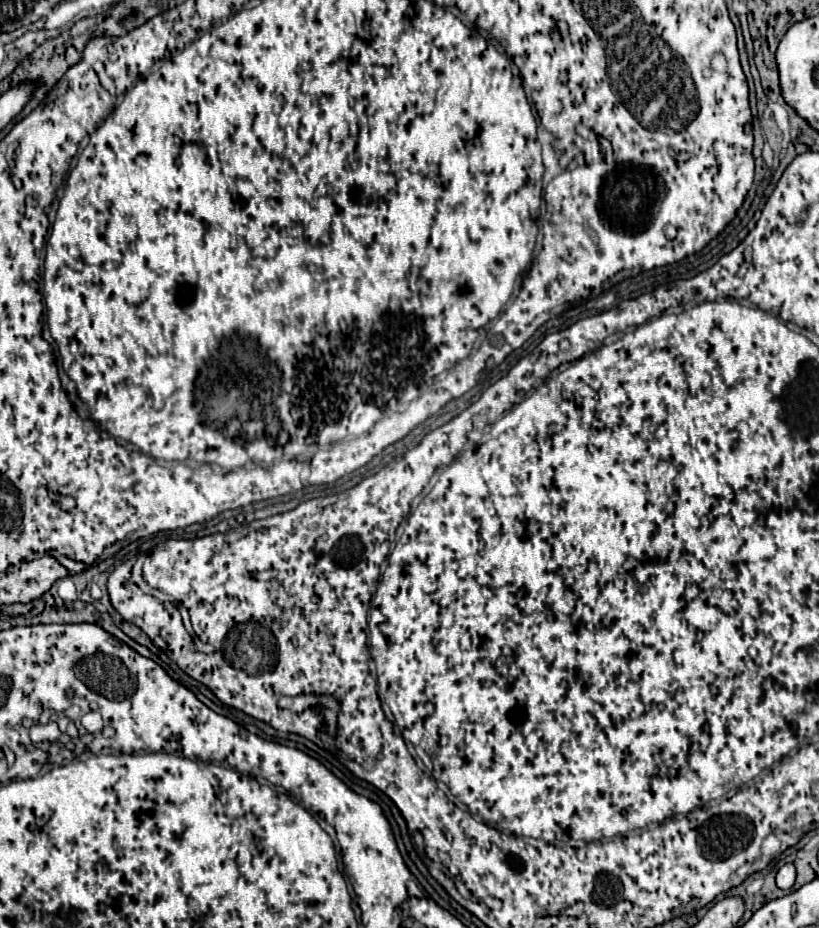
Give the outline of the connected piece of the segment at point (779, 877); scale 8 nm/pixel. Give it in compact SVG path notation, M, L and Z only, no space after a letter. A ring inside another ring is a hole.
M791 863L782 865L776 874L775 882L781 890L791 890L796 880L796 868Z

